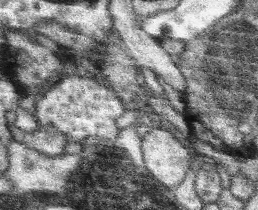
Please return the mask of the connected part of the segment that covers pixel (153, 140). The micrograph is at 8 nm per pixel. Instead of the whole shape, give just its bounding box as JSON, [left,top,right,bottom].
[142,126,190,188]

